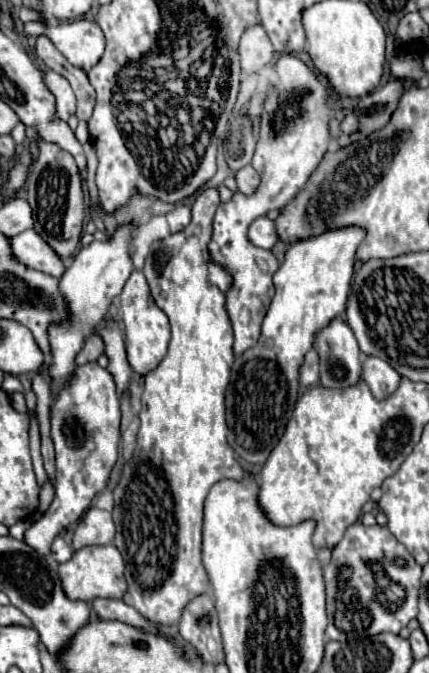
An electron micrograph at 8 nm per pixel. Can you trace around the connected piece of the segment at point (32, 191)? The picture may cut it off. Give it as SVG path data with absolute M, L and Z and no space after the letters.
M40 141L40 157L36 157L28 175L28 203L32 207L34 231L52 247L52 251L68 263L80 243L84 219L84 193L82 179L74 157L54 143Z

